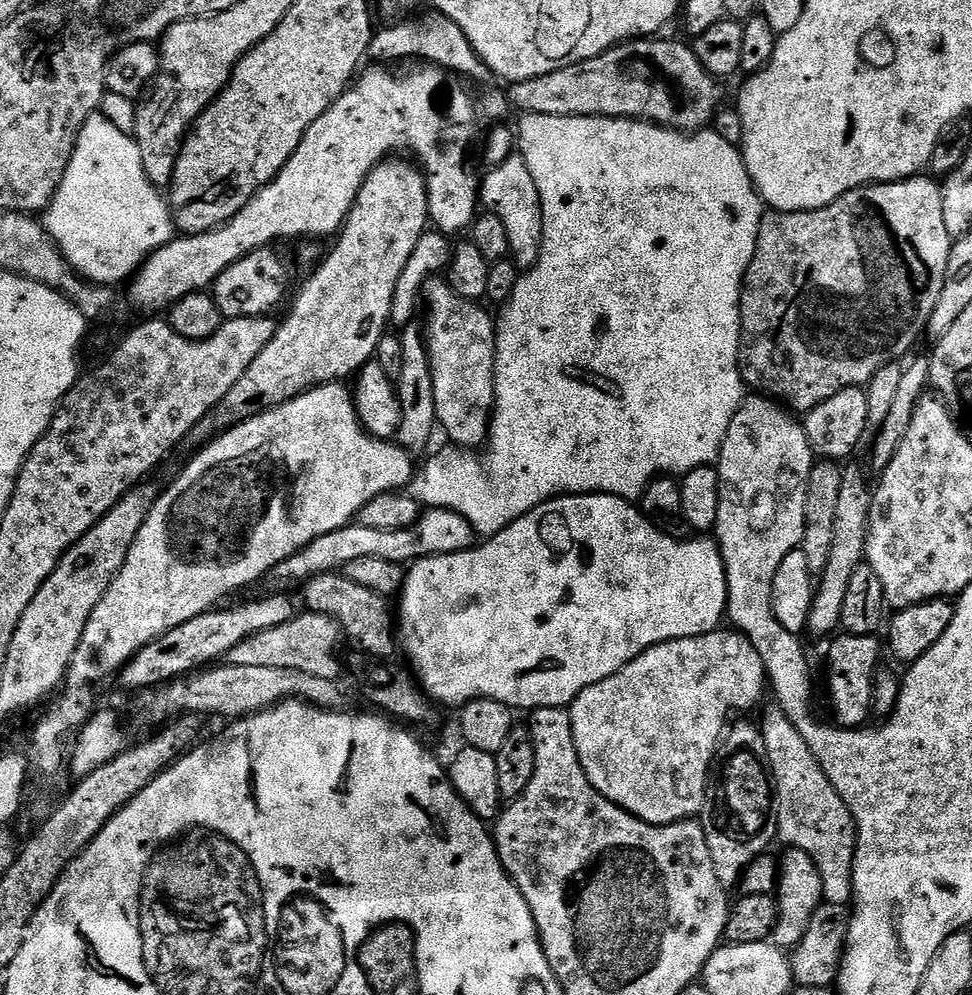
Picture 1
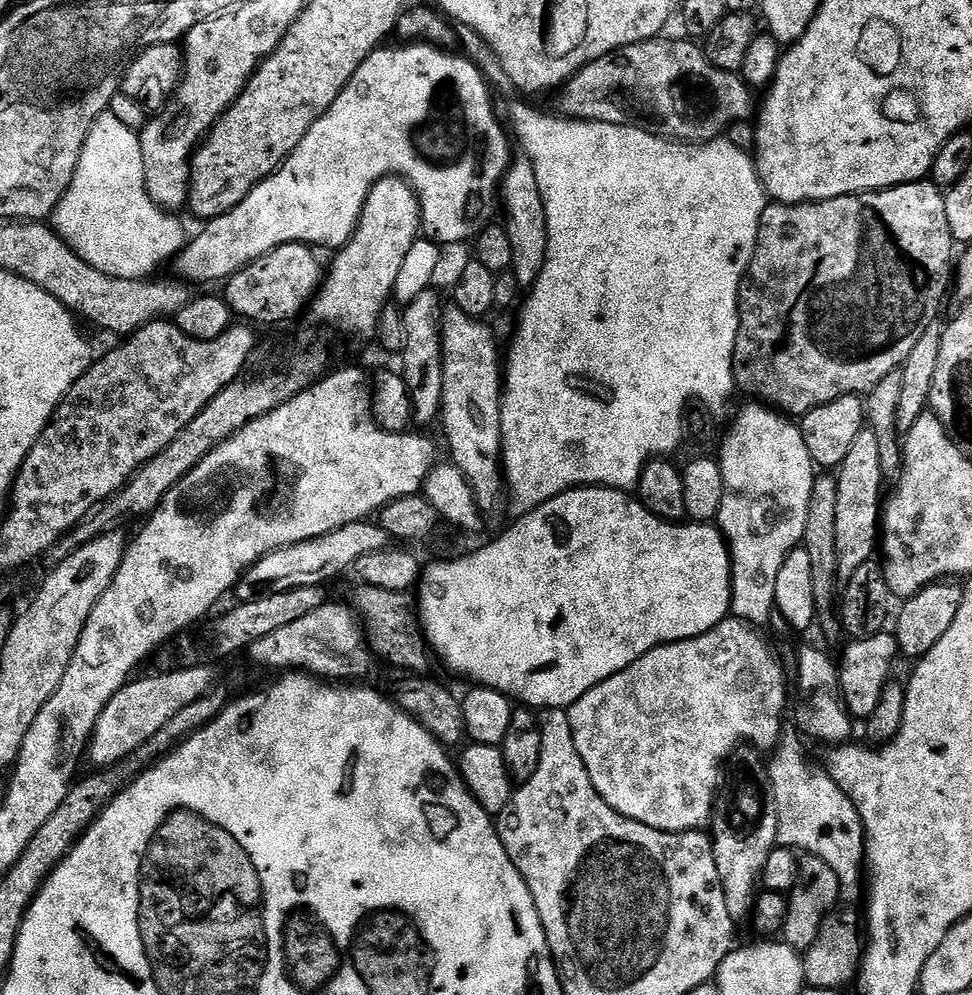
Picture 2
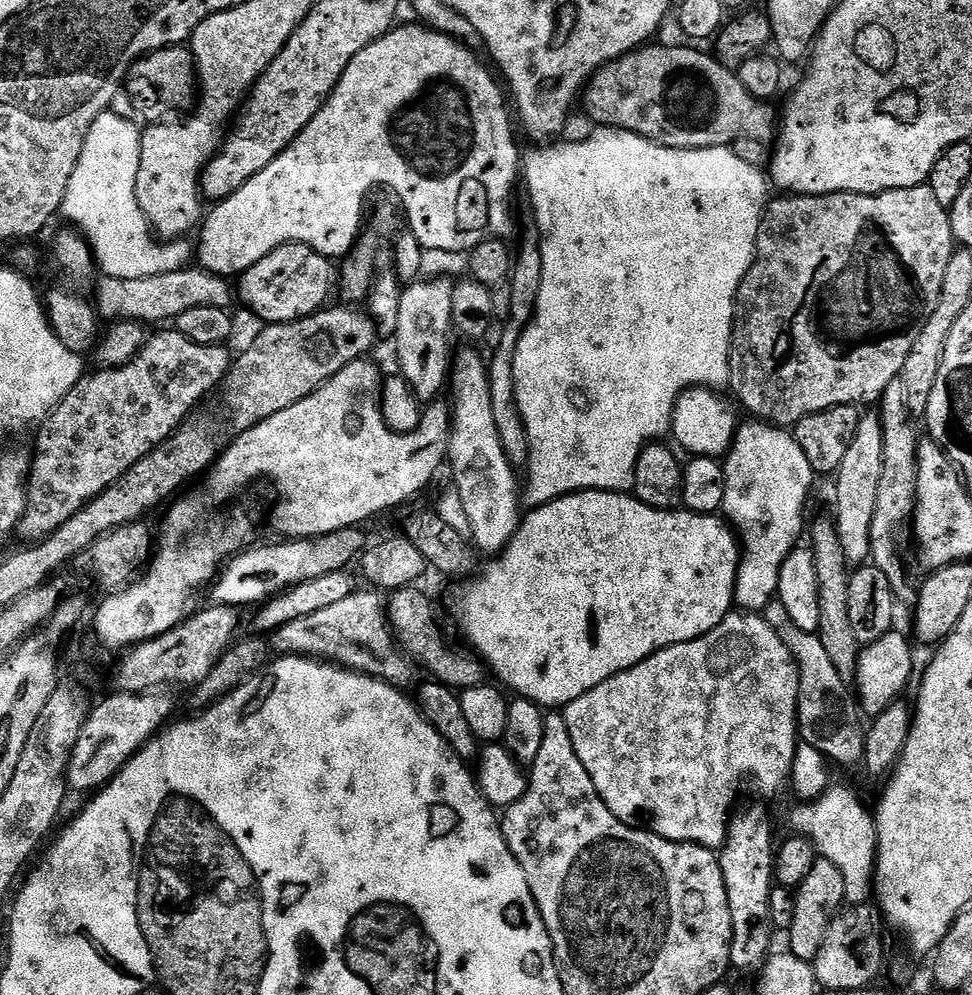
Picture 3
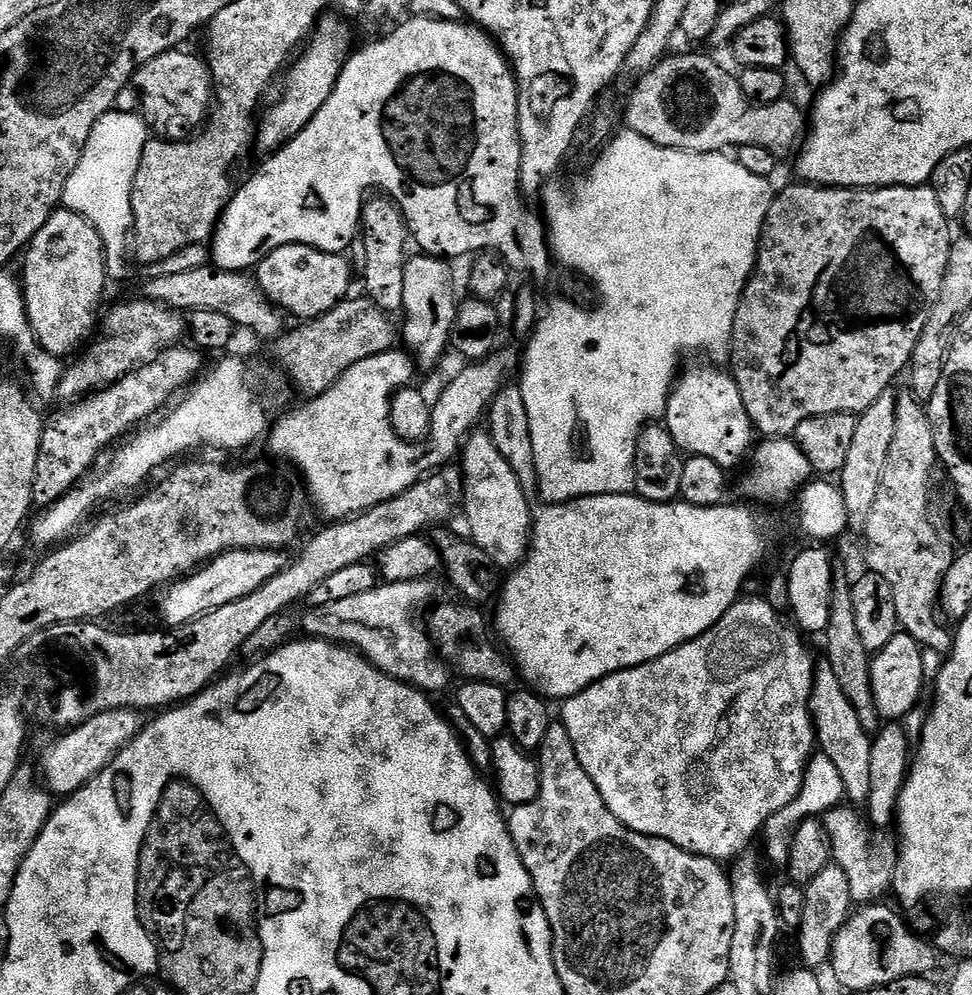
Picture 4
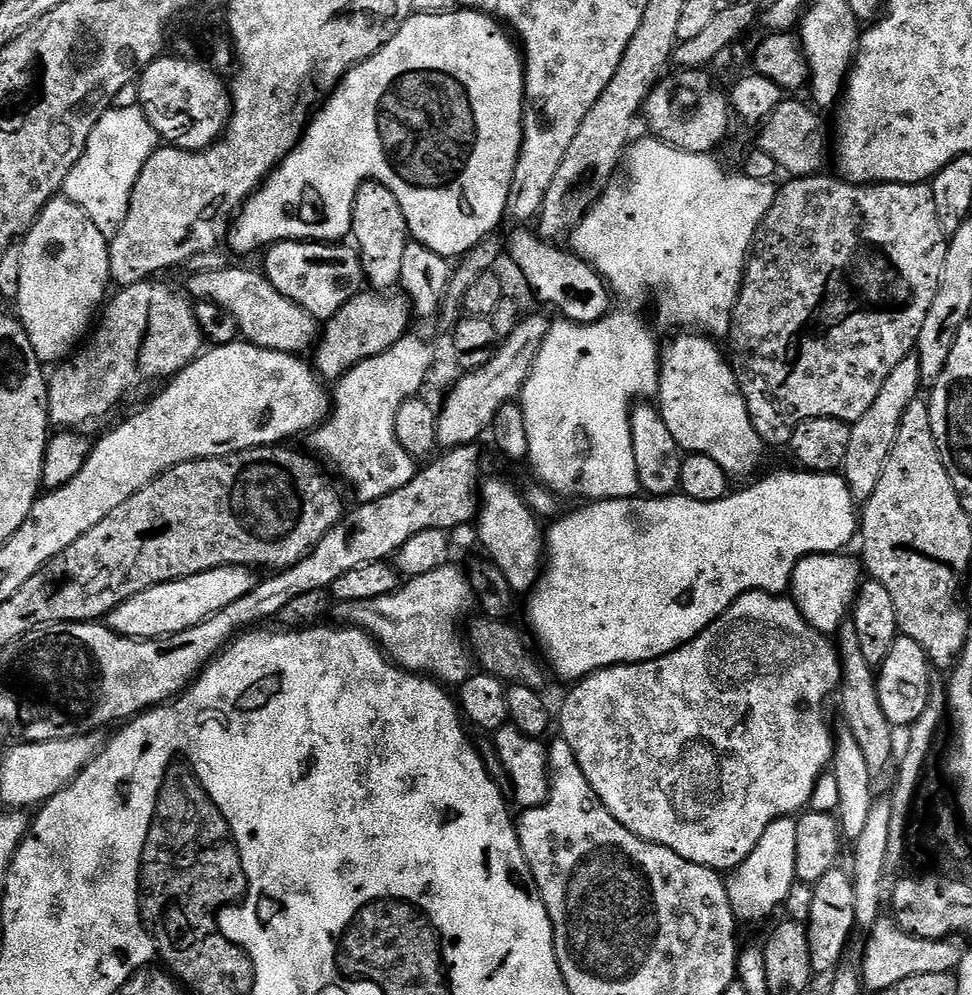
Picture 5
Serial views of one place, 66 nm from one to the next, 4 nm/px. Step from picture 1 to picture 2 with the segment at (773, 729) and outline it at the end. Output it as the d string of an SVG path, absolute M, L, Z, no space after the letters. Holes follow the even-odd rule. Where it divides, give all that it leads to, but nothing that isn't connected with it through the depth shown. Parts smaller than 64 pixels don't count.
M791 731L783 733L778 748L780 757L770 764L772 800L780 800L780 805L774 808L778 818L778 841L785 848L822 858L822 862L838 874L841 901L848 906L859 905L866 888L864 823L852 799L833 782L823 767L815 768L808 761L804 753L805 741Z

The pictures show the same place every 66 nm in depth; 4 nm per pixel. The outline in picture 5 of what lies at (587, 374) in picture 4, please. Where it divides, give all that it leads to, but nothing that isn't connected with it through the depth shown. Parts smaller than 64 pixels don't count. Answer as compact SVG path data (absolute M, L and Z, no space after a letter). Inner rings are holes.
M647 138L648 140L637 139L629 147L623 161L623 171L628 171L628 181L625 184L613 183L601 196L600 201L593 206L591 212L584 220L570 233L571 251L577 256L587 260L592 269L601 276L607 283L609 289L617 297L624 300L644 300L648 295L656 296L656 308L664 315L668 324L685 324L685 329L699 330L712 338L727 337L732 321L732 311L736 305L736 299L740 293L740 285L744 283L744 269L746 261L751 253L751 247L755 241L756 233L760 231L764 223L764 215L770 210L770 206L776 197L777 185L773 181L758 182L754 178L743 174L731 176L718 161L715 155L701 154L698 152L683 152L681 148L672 148L662 140ZM609 311L593 324L573 324L557 319L549 327L532 372L518 397L525 414L529 439L527 459L540 475L539 483L564 496L585 496L588 502L630 500L641 495L638 466L634 466L634 442L630 430L628 396L652 398L660 391L661 345L648 324L636 312Z

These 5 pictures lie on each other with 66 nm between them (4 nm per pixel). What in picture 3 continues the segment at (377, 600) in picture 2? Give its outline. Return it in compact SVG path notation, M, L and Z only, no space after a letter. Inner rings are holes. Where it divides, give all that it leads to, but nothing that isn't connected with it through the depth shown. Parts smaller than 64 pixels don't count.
M419 587L403 588L387 597L386 607L390 623L398 637L398 643L421 669L428 668L433 681L444 684L453 690L473 688L485 683L490 672L483 660L467 647L455 648L448 641L444 628L440 625L440 616L432 605L432 600Z

